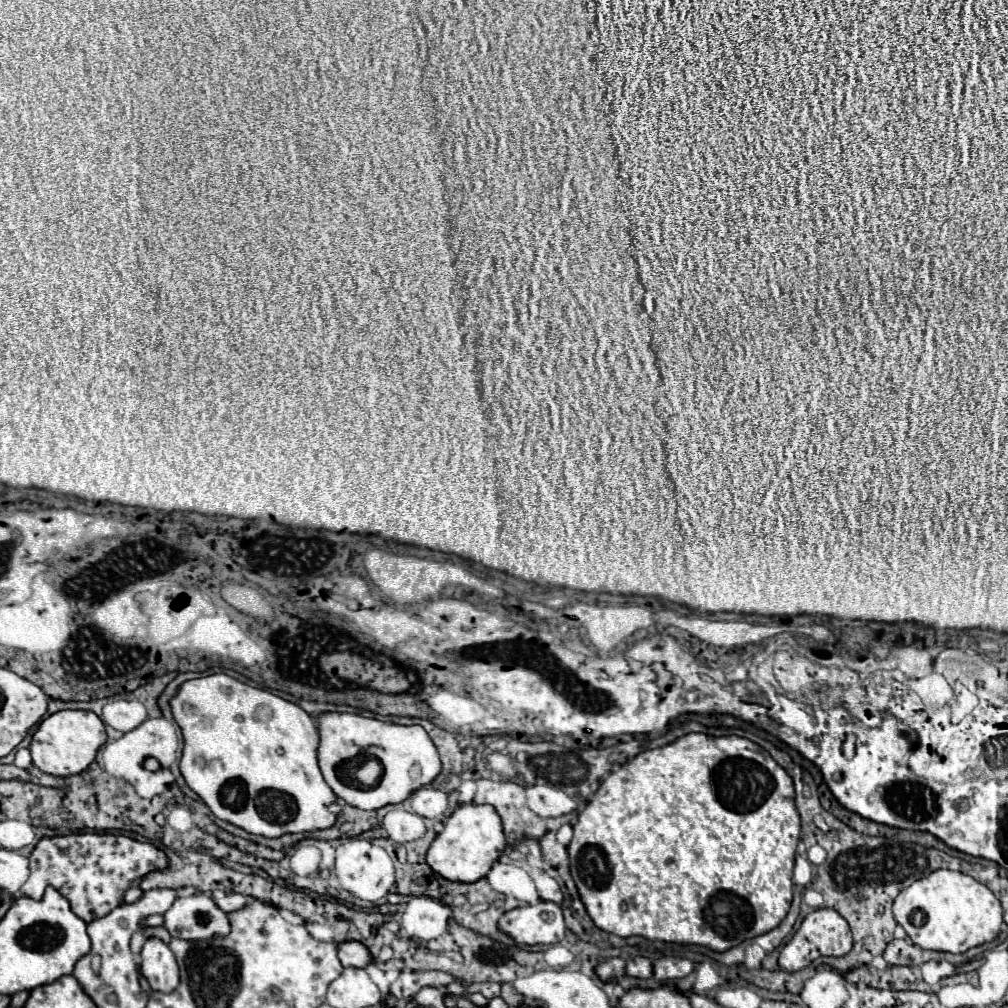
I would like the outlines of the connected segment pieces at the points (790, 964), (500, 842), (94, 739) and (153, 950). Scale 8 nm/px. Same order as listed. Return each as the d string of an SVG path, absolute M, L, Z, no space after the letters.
M818 908L806 914L796 934L784 944L780 952L780 968L786 972L796 972L806 968L820 956L844 956L852 950L852 934L848 922L832 908Z
M460 804L444 822L444 830L436 834L428 848L428 866L448 880L476 882L488 874L492 864L504 852L506 838L502 832L502 820L490 804Z
M60 710L46 716L32 734L32 764L52 776L72 776L84 772L96 758L96 750L106 742L102 720L90 710Z
M148 938L144 942L140 952L140 974L156 992L172 992L178 986L176 958L160 938Z

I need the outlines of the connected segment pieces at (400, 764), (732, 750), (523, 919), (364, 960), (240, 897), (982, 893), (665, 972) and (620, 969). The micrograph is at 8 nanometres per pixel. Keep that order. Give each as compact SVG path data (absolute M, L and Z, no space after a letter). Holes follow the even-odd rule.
M322 712L316 716L316 720L320 734L320 772L332 792L350 806L362 810L378 810L386 804L404 802L414 790L430 784L442 770L436 746L422 726L400 726L348 712ZM370 760L376 760L382 766L382 776L376 786L364 786L356 778L358 768Z
M692 732L692 734L686 734L686 736L680 736L678 740L666 744L666 746L660 746L660 748L654 748L654 750L644 750L640 754L636 754L632 760L628 760L626 764L620 766L618 772L610 772L604 780L600 780L600 788L594 792L592 800L586 802L584 810L578 814L576 822L574 822L574 836L568 844L568 854L570 854L570 872L572 872L572 878L576 882L576 888L580 892L580 898L582 902L586 904L586 910L592 918L592 922L602 928L604 932L610 932L610 934L616 934L616 936L622 936L622 938L628 938L628 936L644 936L648 940L662 940L662 942L678 942L678 944L700 944L700 946L708 946L716 952L724 952L732 946L738 946L742 944L744 940L748 938L754 938L754 936L760 936L762 932L768 932L770 928L776 928L780 922L782 922L782 916L786 916L786 912L790 910L790 896L792 896L792 868L794 868L794 856L796 856L796 846L798 846L798 840L800 840L800 816L798 816L798 810L794 806L794 786L792 786L792 778L788 776L788 772L766 752L762 752L762 748L758 744L754 744L752 740L748 738L740 738L740 736L708 736L708 734L702 734L702 732Z
M546 900L504 912L498 926L520 944L558 944L566 932L562 908Z
M344 940L344 942L338 942L336 944L338 948L338 958L342 962L344 968L348 966L354 966L354 968L368 968L372 964L372 954L370 950L356 942L356 940Z
M228 892L222 898L214 898L214 902L218 904L218 908L222 908L224 912L234 912L238 908L242 908L242 904L246 904L246 896L244 894L236 894L236 892Z
M946 868L934 870L904 888L894 898L892 912L916 946L954 954L994 940L1002 926L1002 906L988 886L968 874Z
M666 956L658 958L654 962L654 978L664 982L664 980L676 980L684 978L694 970L694 962L688 958L678 958L678 956Z
M616 956L616 958L610 958L610 960L600 962L598 966L596 966L596 972L598 972L600 980L606 982L606 980L610 980L610 978L622 976L622 974L624 974L624 968L626 968L626 960L620 958L620 956Z

